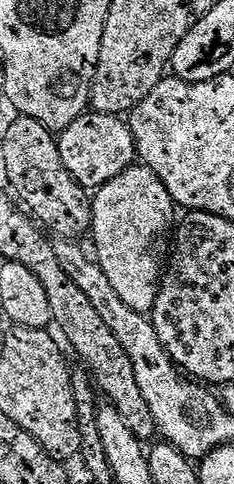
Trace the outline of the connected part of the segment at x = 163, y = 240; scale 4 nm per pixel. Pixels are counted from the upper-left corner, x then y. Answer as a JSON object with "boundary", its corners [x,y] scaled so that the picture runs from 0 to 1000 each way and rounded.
{"boundary":[[[564,341],[402,397],[380,463],[385,483],[406,483],[402,525],[449,572],[466,572],[466,589],[500,597],[500,614],[517,614],[517,622],[577,643],[641,638],[671,622],[679,581],[705,558],[705,529],[722,519],[722,483],[739,469],[731,442],[744,436],[756,436],[756,421],[731,411],[705,382],[620,341]]]}

